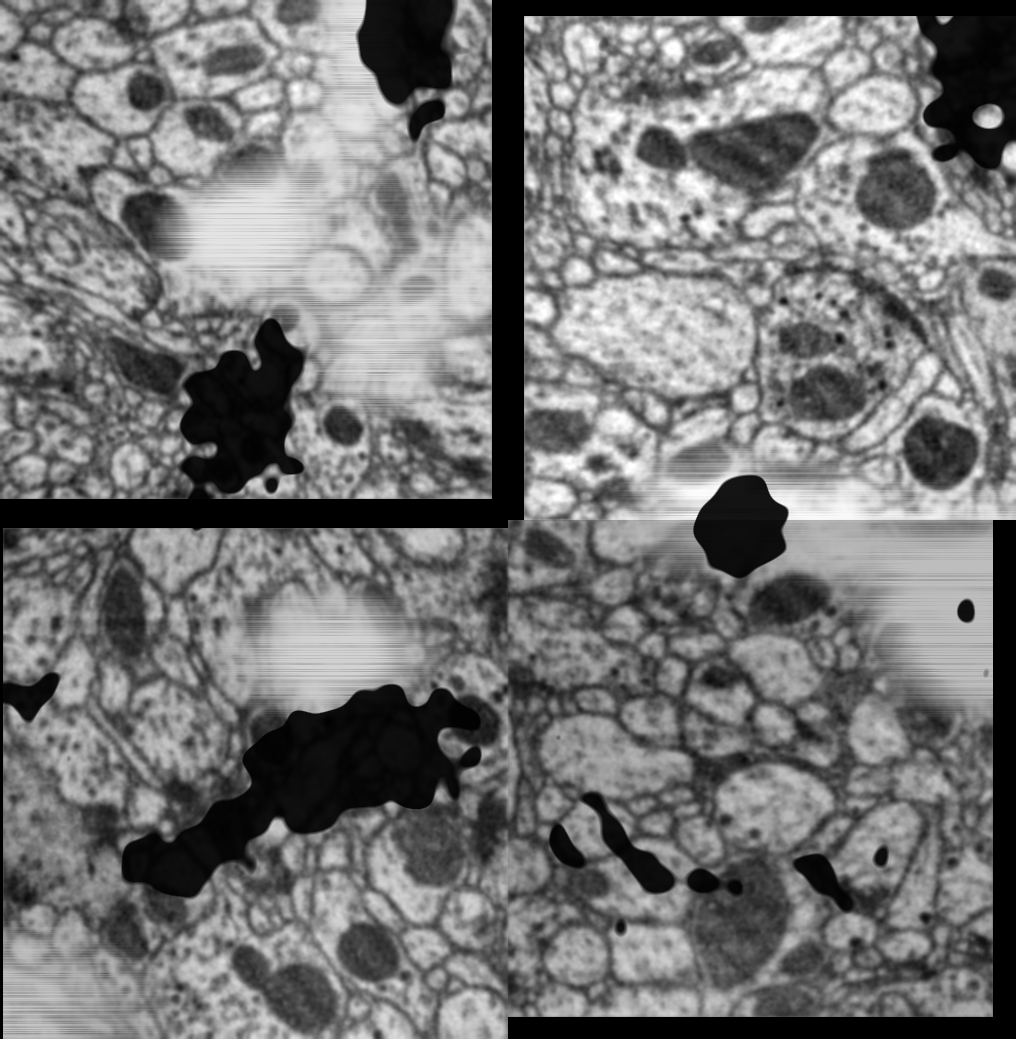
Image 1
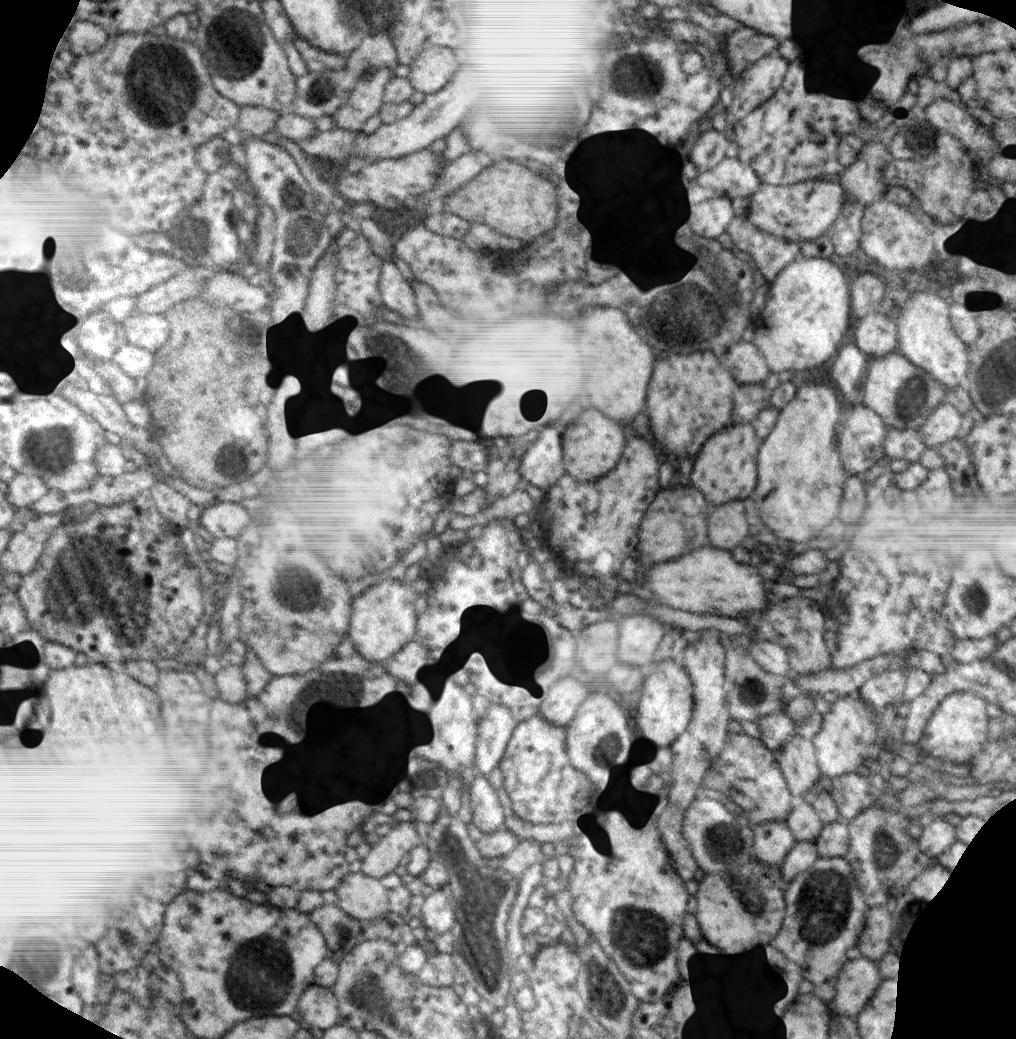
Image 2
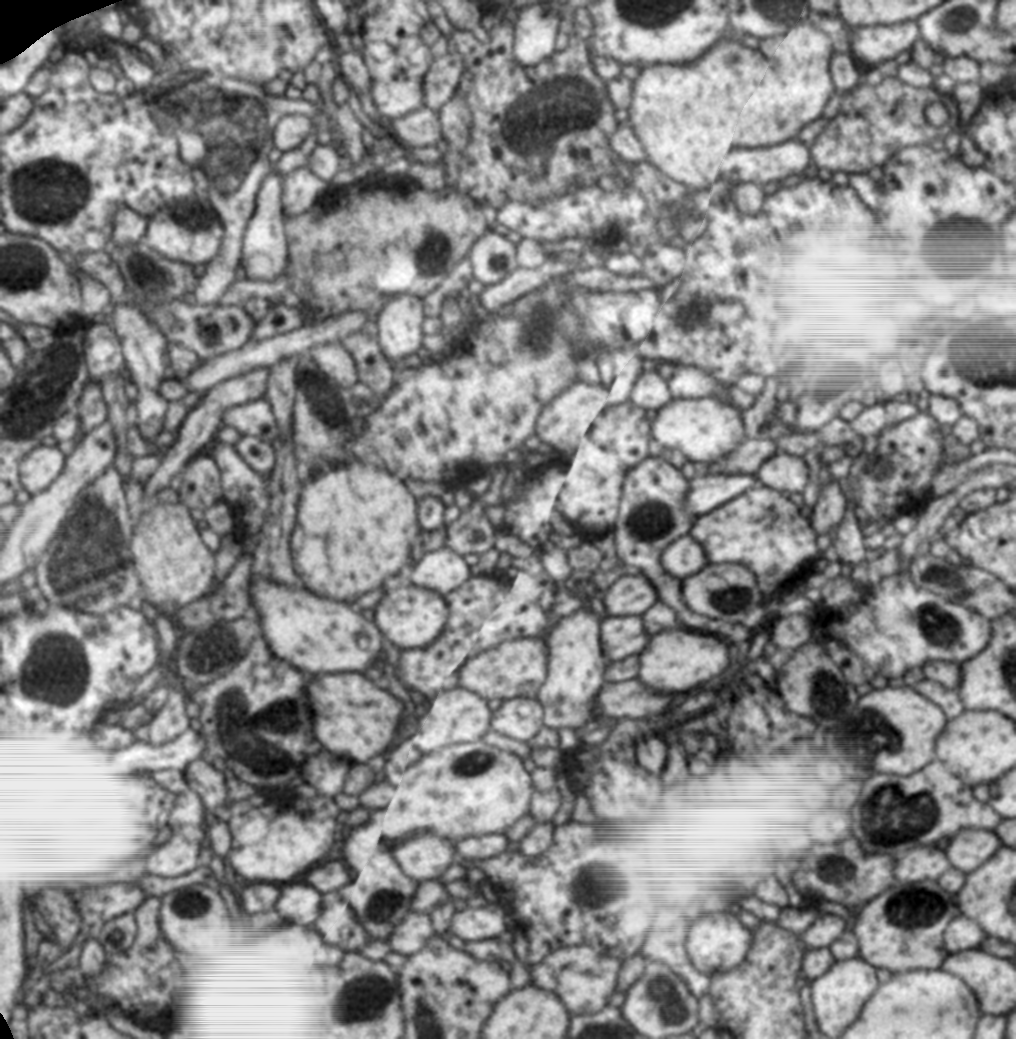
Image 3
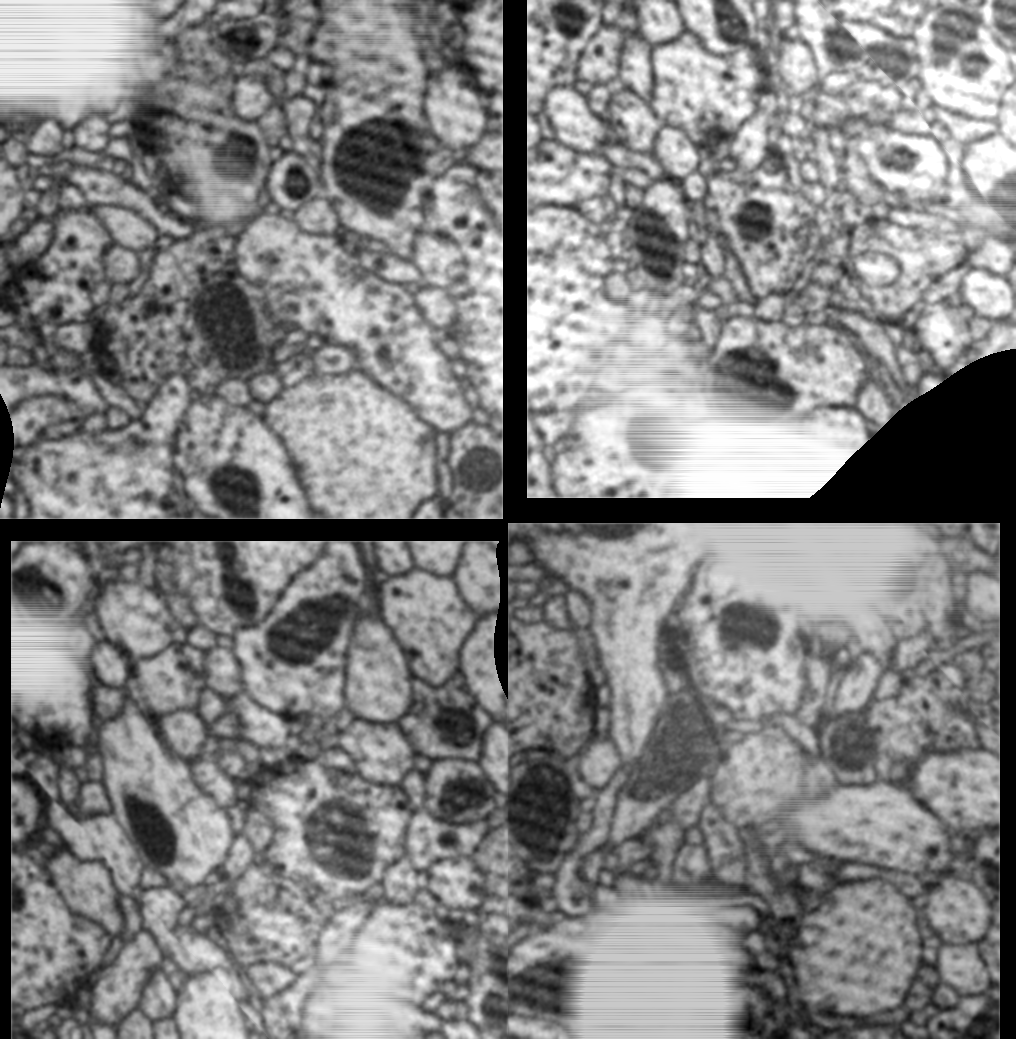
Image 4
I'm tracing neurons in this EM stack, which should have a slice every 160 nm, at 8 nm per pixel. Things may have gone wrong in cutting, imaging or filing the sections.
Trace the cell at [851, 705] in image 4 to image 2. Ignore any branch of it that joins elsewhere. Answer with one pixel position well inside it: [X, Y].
[733, 178]

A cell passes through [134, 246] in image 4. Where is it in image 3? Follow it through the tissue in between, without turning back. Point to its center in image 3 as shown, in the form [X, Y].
[422, 128]

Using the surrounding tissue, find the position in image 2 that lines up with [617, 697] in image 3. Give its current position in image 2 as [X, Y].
[705, 617]

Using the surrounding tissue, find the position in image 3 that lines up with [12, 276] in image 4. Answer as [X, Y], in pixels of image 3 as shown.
[347, 1]

